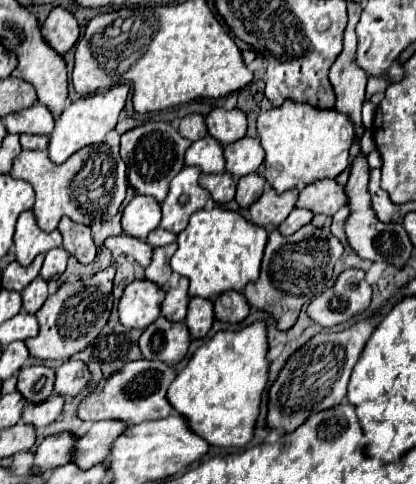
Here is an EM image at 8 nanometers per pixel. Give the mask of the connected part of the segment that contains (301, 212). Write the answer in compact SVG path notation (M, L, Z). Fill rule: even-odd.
M293 209L289 213L289 217L277 227L277 231L281 235L293 235L297 229L301 229L303 225L307 225L309 221L311 221L309 219L309 211L305 211L305 209Z

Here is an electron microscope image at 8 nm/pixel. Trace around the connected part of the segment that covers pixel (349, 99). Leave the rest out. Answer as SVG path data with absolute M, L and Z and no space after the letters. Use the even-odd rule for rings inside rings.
M347 1L347 11L349 11L349 25L345 29L343 51L331 67L329 81L335 91L335 109L349 117L349 121L355 127L355 141L359 143L365 133L363 123L361 123L361 107L363 107L363 99L365 99L367 75L355 63L355 51L357 51L355 25L359 23L363 7L361 7L361 3Z

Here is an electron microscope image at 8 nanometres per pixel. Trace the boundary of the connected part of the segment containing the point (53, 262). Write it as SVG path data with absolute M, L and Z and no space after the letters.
M63 247L49 251L45 255L45 263L43 263L43 269L41 269L41 277L45 281L51 281L51 279L59 277L65 271L67 259L69 259L69 255L65 255L65 249Z

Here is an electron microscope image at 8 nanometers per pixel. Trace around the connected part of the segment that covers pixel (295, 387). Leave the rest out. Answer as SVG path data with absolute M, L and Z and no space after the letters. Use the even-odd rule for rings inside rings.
M369 317L369 319L359 319L355 325L339 333L321 331L313 339L309 339L301 349L297 349L285 361L277 379L269 387L265 425L269 429L277 429L279 433L291 433L299 425L303 425L311 417L311 413L319 413L339 405L347 393L347 383L353 365L357 363L377 323L379 323L377 317Z

